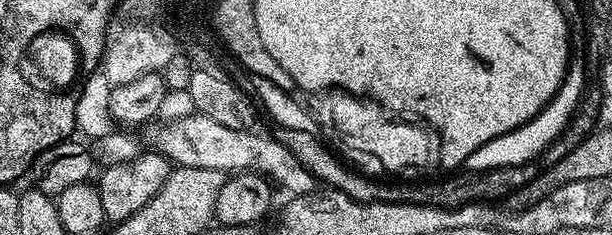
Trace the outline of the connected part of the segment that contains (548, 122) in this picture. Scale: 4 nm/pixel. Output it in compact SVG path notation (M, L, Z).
M587 71L574 72L574 76L566 76L558 88L558 93L546 103L546 106L540 110L540 114L536 114L529 122L521 124L508 134L500 134L492 138L492 142L484 142L480 150L476 150L469 156L465 167L471 172L487 172L490 168L511 168L517 164L526 164L529 160L538 160L547 146L561 136L566 123L577 112L587 80Z

